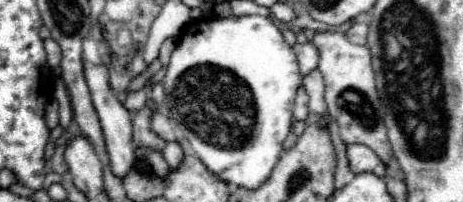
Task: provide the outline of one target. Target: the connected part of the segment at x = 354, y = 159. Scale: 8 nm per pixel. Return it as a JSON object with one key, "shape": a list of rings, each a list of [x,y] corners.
{"shape":[[[348,144],[346,156],[348,156],[350,170],[354,174],[362,174],[362,172],[372,172],[376,176],[386,174],[386,166],[382,164],[382,160],[364,144]]]}

